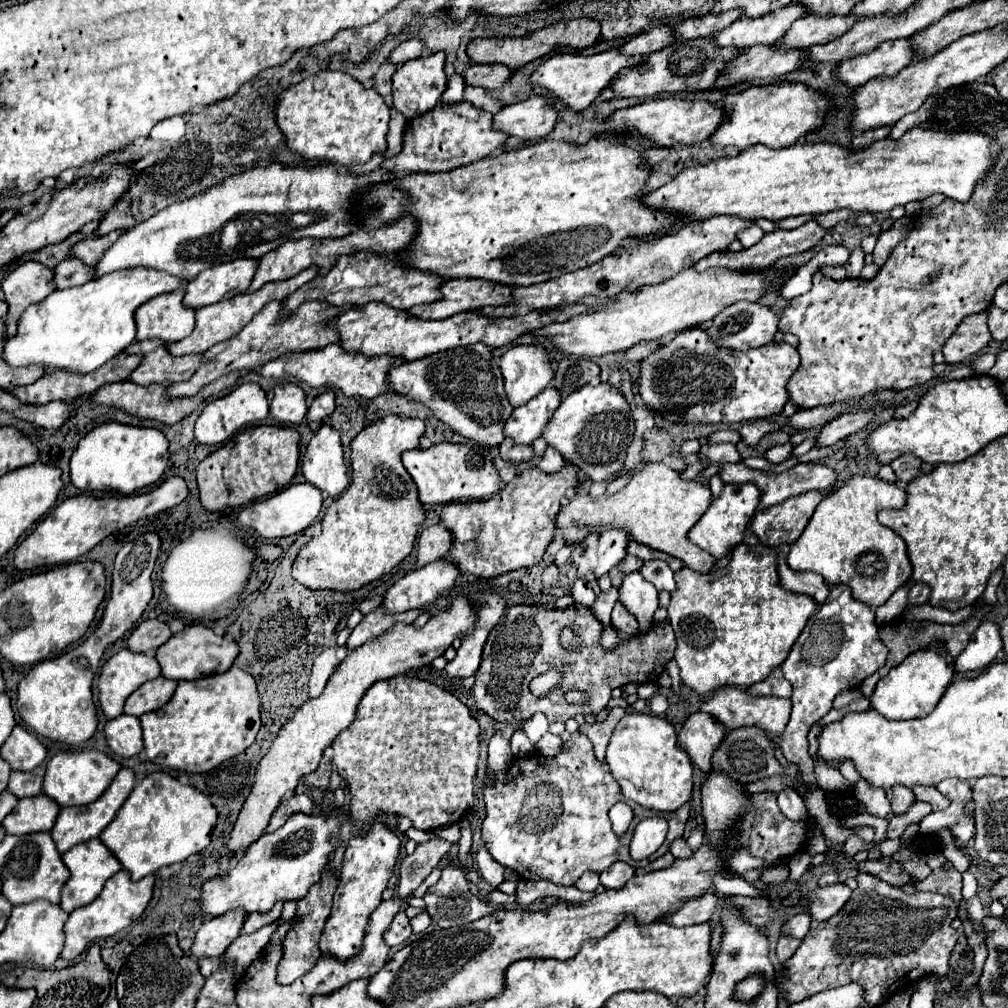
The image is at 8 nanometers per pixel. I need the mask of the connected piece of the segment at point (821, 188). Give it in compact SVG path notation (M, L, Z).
M912 127L906 135L902 135L898 141L886 137L886 139L880 139L880 141L874 141L872 145L864 147L864 149L850 149L850 147L844 147L840 143L796 143L796 145L790 145L790 147L784 147L784 149L770 149L766 145L754 145L754 147L748 147L744 151L740 151L736 157L718 157L706 165L696 165L692 169L686 169L682 171L680 175L676 175L674 181L666 183L664 187L648 193L644 197L644 203L648 207L654 207L654 209L668 209L668 211L676 211L680 215L684 215L684 223L690 223L690 221L696 221L696 219L708 219L708 217L714 217L714 215L738 215L740 219L744 217L764 217L764 219L770 219L770 221L780 221L784 217L794 217L794 215L818 215L818 213L828 213L828 211L836 211L836 209L850 209L854 213L876 213L876 211L890 211L894 205L906 205L910 201L922 201L934 193L944 193L946 197L950 199L956 199L960 203L966 203L976 187L976 181L982 179L988 169L992 167L992 161L990 161L990 141L992 137L986 137L986 135L980 135L980 133L968 133L968 131L960 131L960 133L942 133L942 131L932 131L932 129L922 129L922 127Z

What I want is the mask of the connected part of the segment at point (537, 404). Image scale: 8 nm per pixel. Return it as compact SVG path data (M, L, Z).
M546 387L528 403L516 407L506 423L506 435L516 443L532 443L538 439L560 405L560 393L554 387Z

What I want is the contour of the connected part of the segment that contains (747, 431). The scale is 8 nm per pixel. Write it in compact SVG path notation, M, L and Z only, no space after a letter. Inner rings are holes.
M756 419L756 421L744 423L738 433L742 435L742 439L744 439L748 445L756 445L766 433L778 431L778 429L782 429L780 423L774 423L774 421L770 421L770 419Z

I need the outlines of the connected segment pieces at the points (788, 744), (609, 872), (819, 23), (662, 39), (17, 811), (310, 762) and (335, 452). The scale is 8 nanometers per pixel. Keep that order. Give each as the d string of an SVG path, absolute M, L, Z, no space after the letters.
M844 585L830 587L828 599L818 607L796 639L788 659L782 663L784 677L792 683L792 717L786 731L780 735L780 749L790 763L800 767L800 777L806 785L816 787L814 759L808 753L808 731L830 709L840 691L858 689L866 677L884 667L888 657L886 645L878 637L878 625L874 611L852 599L852 593Z
M616 861L612 867L608 867L600 873L600 883L606 889L622 889L626 885L626 881L630 877L634 877L634 873L636 873L634 867L630 867L624 861Z
M808 15L798 19L788 33L774 43L776 49L808 49L816 43L828 43L838 39L844 31L848 31L856 23L854 15Z
M662 25L662 27L652 27L650 31L636 35L624 47L620 47L620 51L624 51L626 55L636 55L636 53L650 55L654 51L660 51L660 49L672 45L674 41L676 41L674 29L668 25Z
M40 793L36 797L18 799L14 811L4 819L4 829L10 835L26 835L36 831L50 831L58 817L60 805L48 795Z
M454 597L452 607L432 615L432 619L422 629L416 629L414 625L406 625L406 623L396 623L392 629L366 641L362 647L352 649L346 655L346 659L336 667L336 671L330 675L322 695L316 699L308 699L294 713L294 717L280 727L278 737L272 741L268 753L262 757L256 769L254 787L246 797L244 807L238 815L238 821L226 841L226 851L230 855L244 851L266 831L270 815L274 813L282 797L296 789L300 777L318 769L324 749L330 747L336 735L354 721L356 703L360 701L360 695L364 695L364 691L376 679L404 675L408 671L416 671L432 663L432 659L444 655L444 651L454 643L454 639L468 635L474 623L476 619L474 619L470 601L464 597Z
M324 423L312 437L302 459L302 471L308 483L332 497L346 489L348 469L344 463L340 433L334 427Z

